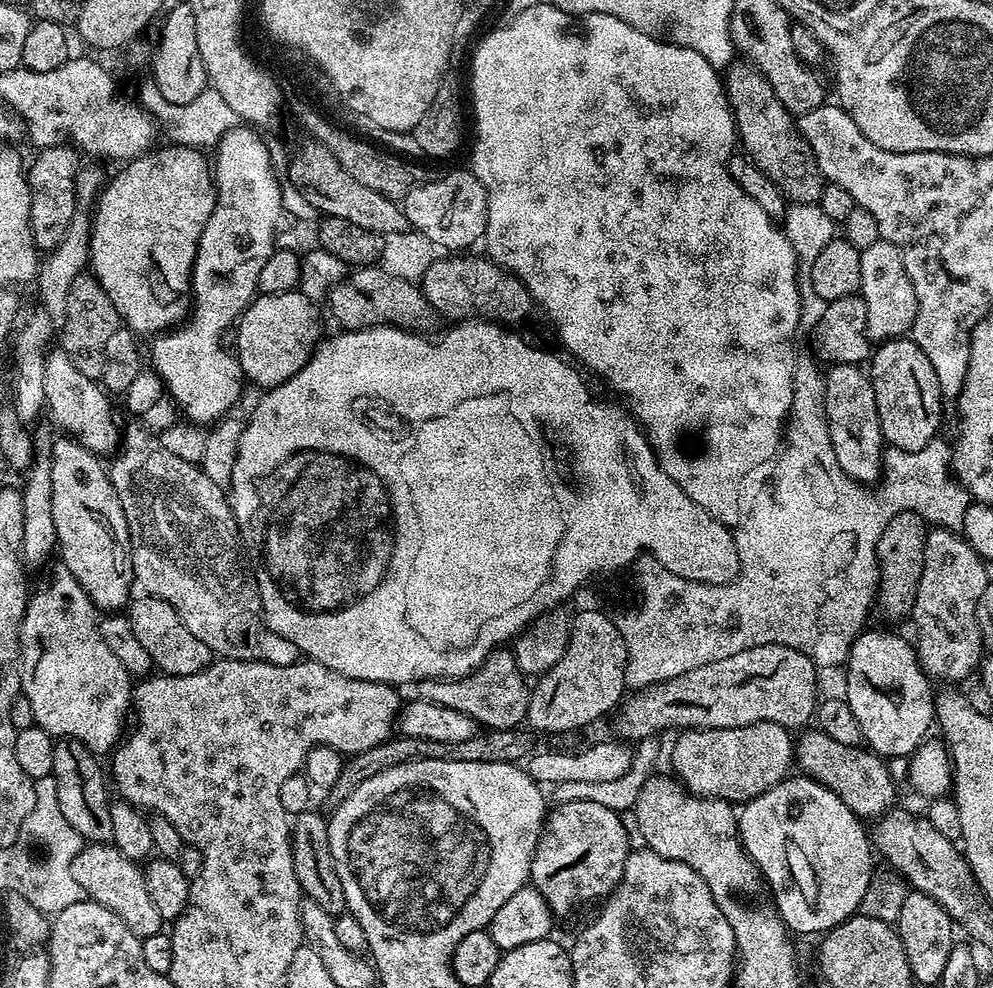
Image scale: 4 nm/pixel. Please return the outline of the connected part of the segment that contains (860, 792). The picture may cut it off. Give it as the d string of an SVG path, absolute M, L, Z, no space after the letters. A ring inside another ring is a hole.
M813 730L805 731L801 740L794 744L794 760L799 771L809 780L816 780L822 786L826 786L850 810L855 816L861 818L879 818L891 811L896 800L896 784L892 781L892 772L887 768L885 757L876 755L867 747L842 746L842 742L834 742L826 733Z

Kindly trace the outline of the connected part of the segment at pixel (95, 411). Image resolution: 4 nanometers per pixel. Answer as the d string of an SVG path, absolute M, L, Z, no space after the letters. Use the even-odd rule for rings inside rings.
M56 346L45 355L45 374L43 389L47 411L52 411L52 420L60 428L65 428L69 437L84 444L97 454L111 453L118 444L118 428L112 421L112 408L108 405L109 397L105 389L97 381L88 380L74 367L74 362L64 353L64 349Z

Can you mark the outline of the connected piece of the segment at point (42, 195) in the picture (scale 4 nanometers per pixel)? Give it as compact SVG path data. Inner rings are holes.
M68 144L52 145L41 149L26 170L28 189L31 191L30 226L33 244L42 252L49 252L59 244L77 211L74 186L80 169L79 153Z

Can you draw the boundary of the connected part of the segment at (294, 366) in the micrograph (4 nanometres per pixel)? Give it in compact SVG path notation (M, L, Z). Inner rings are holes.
M299 292L257 295L235 325L236 348L234 355L244 372L245 381L254 383L260 390L277 388L285 384L306 362L321 343L320 312L310 298Z

